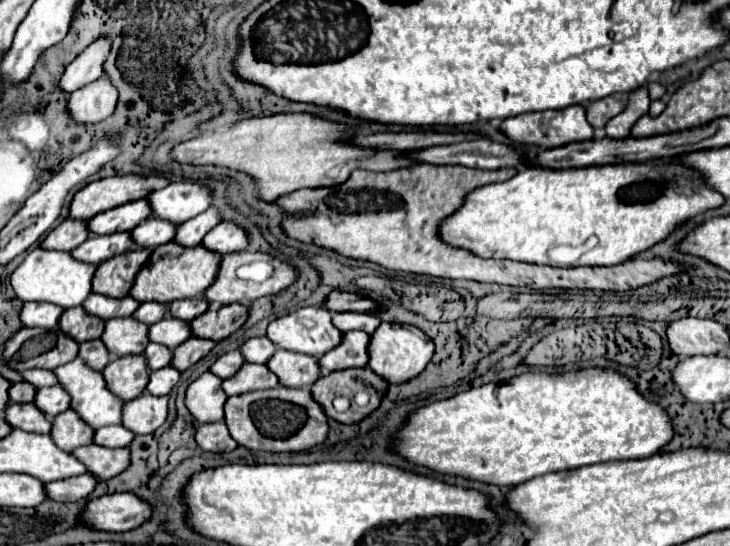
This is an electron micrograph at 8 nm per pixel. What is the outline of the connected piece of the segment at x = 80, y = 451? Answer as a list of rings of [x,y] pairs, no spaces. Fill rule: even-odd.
[[[91,443],[85,447],[77,447],[73,451],[73,455],[77,459],[81,459],[81,463],[85,463],[85,467],[87,467],[87,473],[91,473],[99,481],[107,481],[129,467],[129,449],[127,447],[107,449],[107,447],[99,447],[99,445]]]

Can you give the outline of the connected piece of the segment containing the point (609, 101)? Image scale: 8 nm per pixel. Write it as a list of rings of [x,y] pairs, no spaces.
[[[605,97],[605,99],[599,99],[599,101],[593,101],[593,103],[587,103],[585,105],[585,111],[587,111],[587,119],[589,123],[595,127],[595,131],[603,131],[605,123],[609,119],[613,119],[615,115],[619,115],[623,109],[627,107],[627,101],[617,101],[613,97]]]

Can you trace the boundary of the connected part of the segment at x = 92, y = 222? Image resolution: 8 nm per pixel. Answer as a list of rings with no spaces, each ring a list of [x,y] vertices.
[[[139,199],[137,203],[125,203],[121,207],[113,207],[109,211],[103,211],[91,217],[87,221],[87,231],[93,235],[111,235],[115,231],[131,231],[149,215],[151,215],[151,209],[147,201]]]

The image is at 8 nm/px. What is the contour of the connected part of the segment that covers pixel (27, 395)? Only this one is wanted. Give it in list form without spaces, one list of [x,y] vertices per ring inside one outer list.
[[[25,381],[9,387],[9,401],[11,403],[31,403],[33,397],[35,397],[35,389]]]

